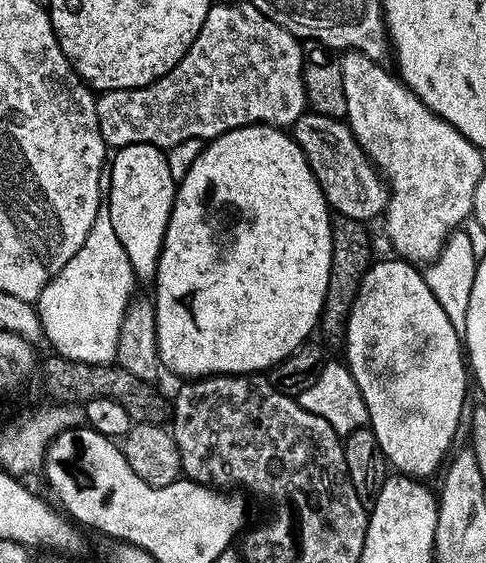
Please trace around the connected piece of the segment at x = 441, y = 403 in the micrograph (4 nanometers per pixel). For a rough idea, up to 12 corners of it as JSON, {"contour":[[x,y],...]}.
{"contour":[[374,260],[345,321],[398,474],[452,450],[467,357],[416,264]]}

